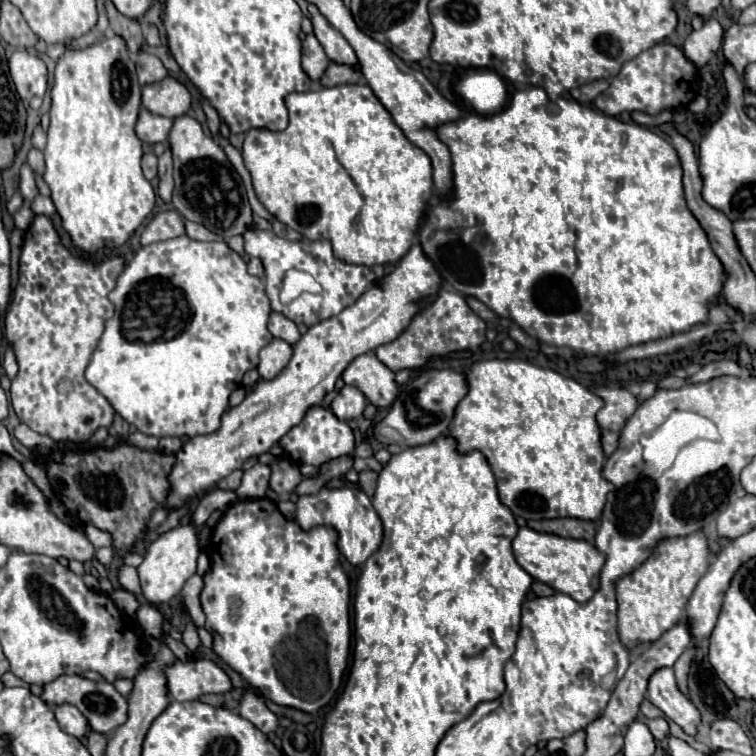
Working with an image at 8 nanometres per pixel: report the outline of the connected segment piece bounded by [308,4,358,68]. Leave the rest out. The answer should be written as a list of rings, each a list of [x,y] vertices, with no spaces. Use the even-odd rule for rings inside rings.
[[[314,4],[308,6],[310,12],[310,20],[314,26],[314,36],[318,38],[318,42],[322,44],[322,48],[326,50],[328,58],[334,62],[342,62],[342,64],[350,64],[358,68],[358,60],[354,50],[350,48],[350,44],[346,42],[346,38],[328,24],[328,20],[318,12],[318,8]]]

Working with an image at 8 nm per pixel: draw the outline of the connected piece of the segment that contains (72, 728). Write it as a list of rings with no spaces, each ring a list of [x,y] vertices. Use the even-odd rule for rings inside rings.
[[[72,704],[54,706],[54,714],[56,714],[56,720],[64,732],[68,732],[80,740],[86,736],[88,720],[82,716],[82,712],[76,706],[72,706]]]

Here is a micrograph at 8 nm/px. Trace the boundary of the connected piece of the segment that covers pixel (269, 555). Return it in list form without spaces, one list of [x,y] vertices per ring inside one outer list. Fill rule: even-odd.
[[[268,498],[246,500],[246,502],[232,504],[224,512],[224,518],[218,522],[218,526],[212,532],[208,554],[210,554],[212,570],[204,576],[204,590],[200,594],[200,602],[202,602],[202,610],[206,614],[206,628],[214,634],[214,652],[226,664],[230,664],[230,668],[234,668],[250,686],[258,686],[258,690],[262,690],[262,694],[266,694],[268,700],[272,700],[280,706],[290,706],[290,708],[298,708],[304,712],[318,712],[320,708],[328,706],[340,690],[340,684],[342,684],[342,678],[344,678],[344,672],[348,666],[348,656],[350,656],[350,586],[348,586],[348,578],[338,562],[336,530],[328,528],[328,526],[318,526],[318,528],[312,528],[310,532],[304,532],[294,520],[284,518],[272,500],[268,500]],[[234,600],[238,602],[236,610],[230,606]]]

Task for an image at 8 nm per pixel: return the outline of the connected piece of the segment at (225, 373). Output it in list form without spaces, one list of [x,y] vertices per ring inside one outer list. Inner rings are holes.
[[[188,236],[182,238],[172,238],[166,242],[154,242],[150,246],[142,246],[136,256],[132,258],[132,262],[124,268],[124,272],[118,276],[116,280],[116,288],[110,292],[110,302],[114,304],[114,316],[106,322],[106,330],[98,342],[98,348],[92,354],[92,360],[86,368],[86,380],[110,402],[110,406],[130,424],[134,424],[140,432],[156,436],[156,438],[164,438],[164,436],[178,436],[178,438],[192,438],[192,436],[200,436],[200,434],[212,434],[220,428],[220,418],[222,414],[228,410],[228,396],[240,386],[242,376],[248,370],[254,370],[258,366],[258,354],[260,350],[270,344],[274,338],[268,332],[266,324],[268,324],[268,316],[270,316],[270,302],[264,294],[264,282],[258,276],[248,274],[246,270],[246,262],[228,248],[226,242],[198,242],[192,240]],[[160,310],[174,310],[168,314],[168,320],[162,316]],[[170,318],[180,318],[180,322],[176,326],[170,328]]]

